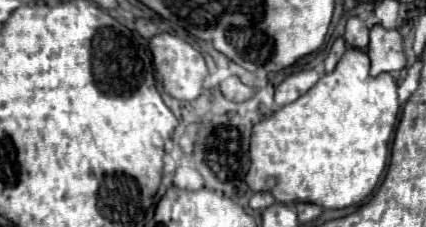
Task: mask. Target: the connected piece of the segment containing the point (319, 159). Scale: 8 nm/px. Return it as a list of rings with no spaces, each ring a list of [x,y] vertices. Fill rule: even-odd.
[[[349,47],[333,73],[327,73],[295,103],[289,103],[253,127],[251,135],[251,167],[245,177],[253,191],[269,191],[281,203],[315,203],[325,209],[343,209],[365,201],[375,189],[389,153],[389,137],[393,133],[399,101],[397,81],[389,75],[369,75],[369,55]]]

